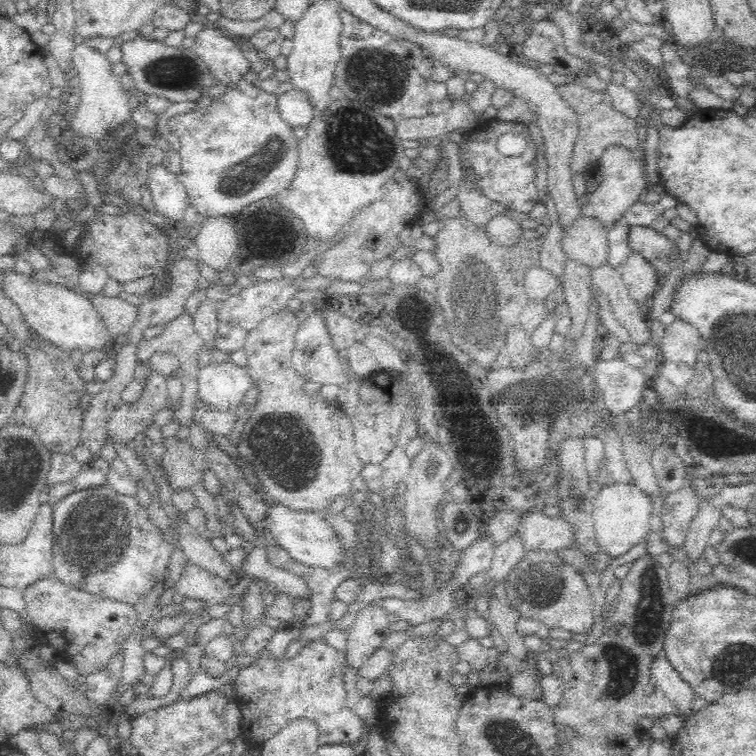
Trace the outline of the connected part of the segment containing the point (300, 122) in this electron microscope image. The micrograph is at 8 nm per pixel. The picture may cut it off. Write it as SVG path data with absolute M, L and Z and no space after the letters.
M292 90L292 92L286 92L286 94L276 94L274 98L274 106L276 106L276 112L278 116L282 118L284 124L288 124L288 128L296 128L296 126L308 126L312 122L312 110L310 110L310 104L306 102L306 98Z

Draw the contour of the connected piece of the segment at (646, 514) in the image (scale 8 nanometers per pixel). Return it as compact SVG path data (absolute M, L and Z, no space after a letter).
M614 482L612 486L600 488L596 492L594 514L592 514L594 530L596 530L596 538L602 546L602 552L610 560L624 556L630 548L638 546L648 536L652 536L650 518L652 518L652 504L646 498L646 494L642 492L642 488L636 484L616 484Z

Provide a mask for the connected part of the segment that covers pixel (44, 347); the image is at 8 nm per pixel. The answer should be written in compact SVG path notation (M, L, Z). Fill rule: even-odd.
M26 328L26 332L28 336L24 342L16 346L16 354L24 360L26 384L14 408L12 420L18 424L30 424L50 452L74 452L82 442L82 424L86 410L82 398L86 396L86 382L72 364L70 352L44 342L38 332L34 332L34 328Z

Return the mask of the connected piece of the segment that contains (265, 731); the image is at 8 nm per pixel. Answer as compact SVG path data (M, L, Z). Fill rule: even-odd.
M318 638L310 646L304 646L302 652L292 660L276 660L272 658L272 652L268 648L258 656L260 660L256 664L240 670L232 698L242 708L242 732L246 734L250 744L264 746L264 742L276 736L288 724L288 720L296 718L310 718L318 722L320 746L352 746L366 740L368 726L348 706L348 690L344 682L346 666L342 652L336 652L324 638Z

